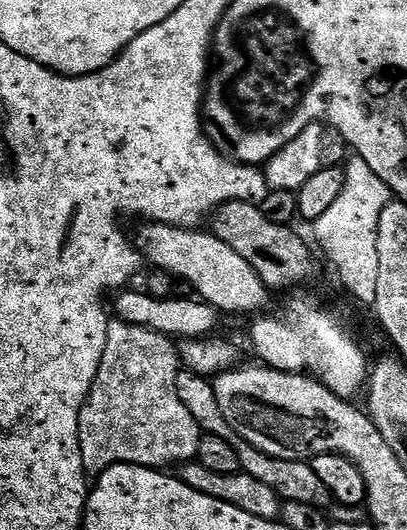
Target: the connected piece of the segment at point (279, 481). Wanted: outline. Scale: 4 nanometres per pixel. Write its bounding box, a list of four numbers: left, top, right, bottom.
[176,371,333,510]

